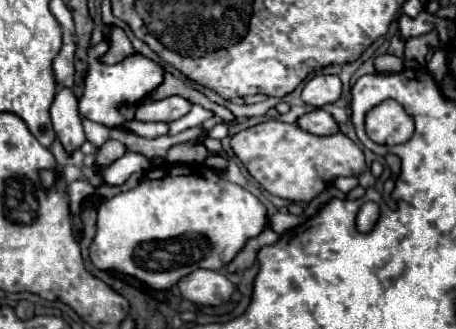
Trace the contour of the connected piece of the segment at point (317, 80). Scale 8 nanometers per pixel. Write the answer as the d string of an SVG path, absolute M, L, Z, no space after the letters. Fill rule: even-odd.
M315 75L303 87L303 103L311 107L325 107L335 103L341 95L341 81L337 75Z

